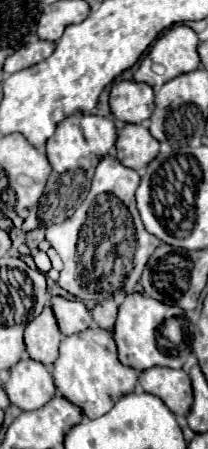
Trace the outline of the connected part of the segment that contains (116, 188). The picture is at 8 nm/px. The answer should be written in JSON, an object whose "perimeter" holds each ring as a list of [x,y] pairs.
{"perimeter":[[[112,155],[104,157],[96,167],[92,187],[84,203],[70,219],[60,225],[52,225],[46,231],[46,241],[56,249],[64,263],[58,285],[74,297],[104,301],[114,297],[116,291],[134,291],[134,285],[140,281],[144,265],[160,241],[150,235],[140,221],[134,201],[138,183],[140,175],[134,169],[124,167]]]}

